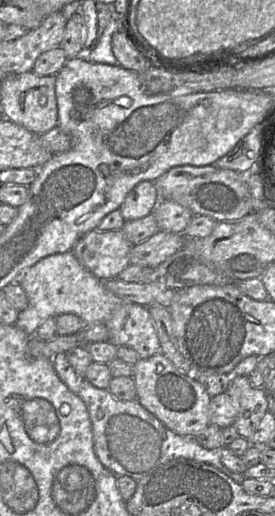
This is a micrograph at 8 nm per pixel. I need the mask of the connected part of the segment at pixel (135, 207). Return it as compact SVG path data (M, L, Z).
M142 181L127 194L118 210L125 221L135 220L153 213L159 201L155 182Z

